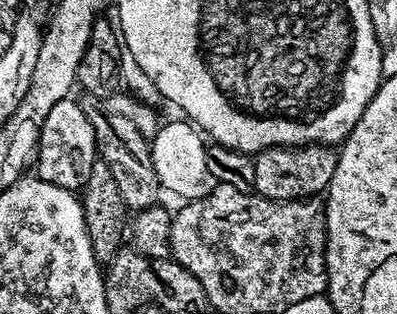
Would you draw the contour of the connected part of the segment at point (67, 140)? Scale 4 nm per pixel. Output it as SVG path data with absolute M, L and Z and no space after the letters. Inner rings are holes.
M73 97L59 100L47 113L41 127L35 152L36 178L77 193L87 185L87 177L91 177L91 165L98 161L97 134L91 121L87 121L87 113L83 113L80 102Z

